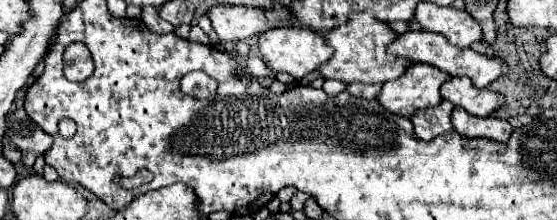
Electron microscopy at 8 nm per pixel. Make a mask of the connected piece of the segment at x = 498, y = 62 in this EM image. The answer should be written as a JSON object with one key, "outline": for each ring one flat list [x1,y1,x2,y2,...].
{"outline":[[409,31,409,33,403,33,395,39,395,43,389,47,389,51,393,55,399,55,399,57,407,57,415,63,427,63,427,65,433,65,441,71,447,71,449,75,453,77,469,77,475,87,483,89,483,87,489,87,493,81,497,81,503,73,505,73,505,63,503,59,499,57,487,57,487,55,481,55,473,49,461,49,461,47,455,47,451,43,447,43,447,39,439,33,429,33,429,31]]}

